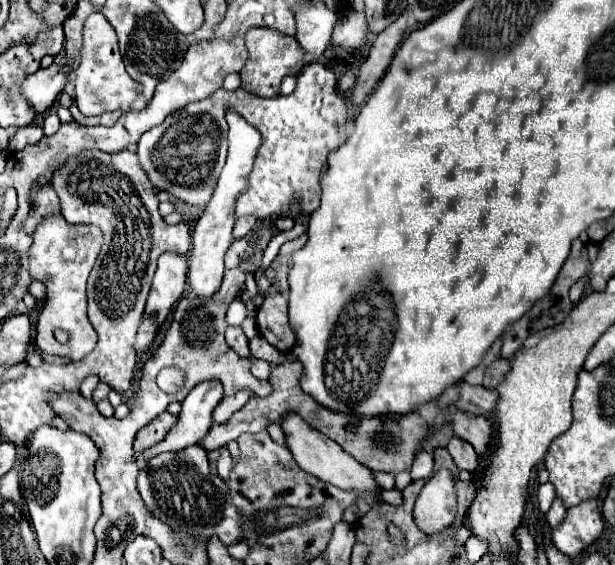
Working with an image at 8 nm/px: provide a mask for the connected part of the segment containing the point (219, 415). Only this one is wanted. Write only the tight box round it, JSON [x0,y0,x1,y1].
[214,390,250,424]

